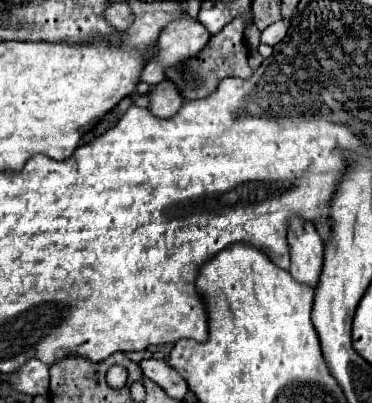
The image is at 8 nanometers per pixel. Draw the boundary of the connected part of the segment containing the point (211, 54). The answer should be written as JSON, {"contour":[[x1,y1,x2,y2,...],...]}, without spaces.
{"contour":[[239,17,233,19,217,35,211,35,209,43,205,45,203,51,199,51,199,55,195,55,193,59,189,59,185,63,177,63,177,67,165,69,165,79,175,83,177,91,181,91,181,97,185,101,207,99,211,93,215,93,215,89,219,87,219,83,225,77,249,79,253,75,253,69,247,63,247,53,249,51,247,51,247,45,245,45,243,29,245,29,245,21,239,19]]}

